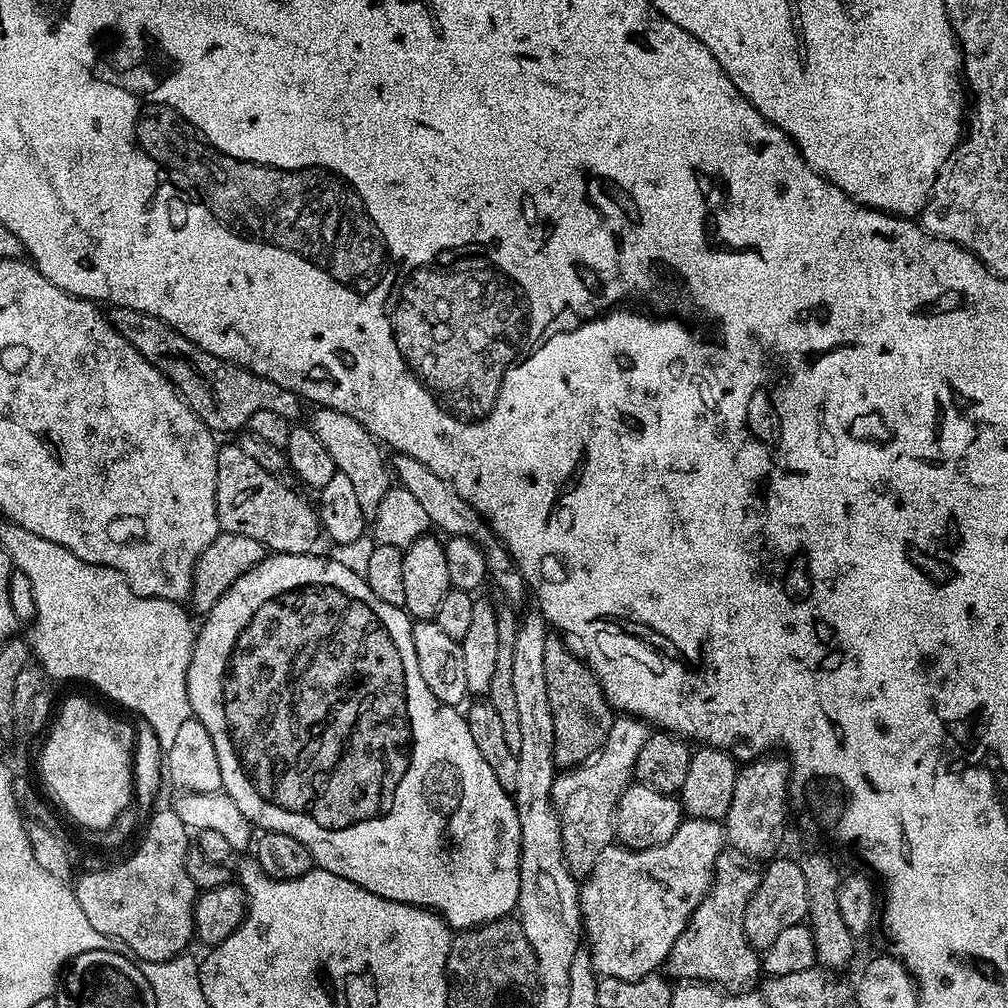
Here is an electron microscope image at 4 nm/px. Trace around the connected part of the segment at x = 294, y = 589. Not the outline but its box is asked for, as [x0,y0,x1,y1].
[186,555,520,930]

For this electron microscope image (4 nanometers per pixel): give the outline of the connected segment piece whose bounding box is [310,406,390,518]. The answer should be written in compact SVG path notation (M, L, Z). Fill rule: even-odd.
M319 406L311 410L313 412L310 427L316 433L318 442L322 442L322 446L326 448L326 454L334 458L336 471L346 474L346 479L352 483L365 518L375 516L378 502L382 502L382 498L388 493L390 487L390 468L386 463L386 456L384 460L385 449L375 436L371 436L360 423L350 418L345 412Z

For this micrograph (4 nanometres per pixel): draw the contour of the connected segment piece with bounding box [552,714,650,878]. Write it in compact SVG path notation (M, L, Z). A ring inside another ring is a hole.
M627 714L617 715L613 719L600 749L586 757L583 764L561 771L554 778L552 783L552 806L560 820L564 857L573 876L577 878L588 876L590 870L594 870L594 862L598 862L598 854L602 854L602 850L606 850L606 846L613 843L616 807L629 784L633 783L636 759L639 751L642 750L642 746L648 744L649 735L650 728L645 721Z

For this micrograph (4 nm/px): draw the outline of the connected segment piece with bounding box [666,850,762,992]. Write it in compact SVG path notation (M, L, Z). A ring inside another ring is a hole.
M731 850L720 853L708 893L704 895L702 902L694 910L694 914L688 925L682 930L682 934L678 934L678 942L674 942L668 955L666 968L669 968L677 976L677 981L714 984L726 992L751 992L757 987L762 976L762 960L757 949L748 945L748 939L742 926L742 918L746 914L746 902L750 902L760 881L760 872L752 868L755 867L749 866Z

